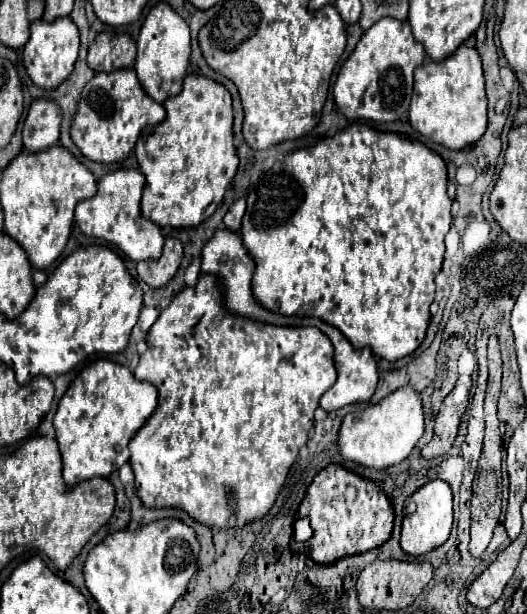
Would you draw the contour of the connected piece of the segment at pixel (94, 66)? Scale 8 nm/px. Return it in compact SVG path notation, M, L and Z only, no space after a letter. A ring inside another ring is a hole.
M101 32L89 46L87 64L95 72L113 72L121 68L133 68L137 44L129 34Z

